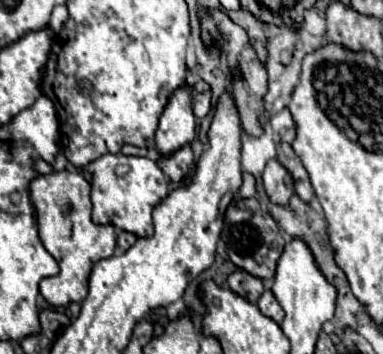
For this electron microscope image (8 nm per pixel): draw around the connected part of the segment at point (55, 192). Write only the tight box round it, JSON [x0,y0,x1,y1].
[29,170,115,306]

